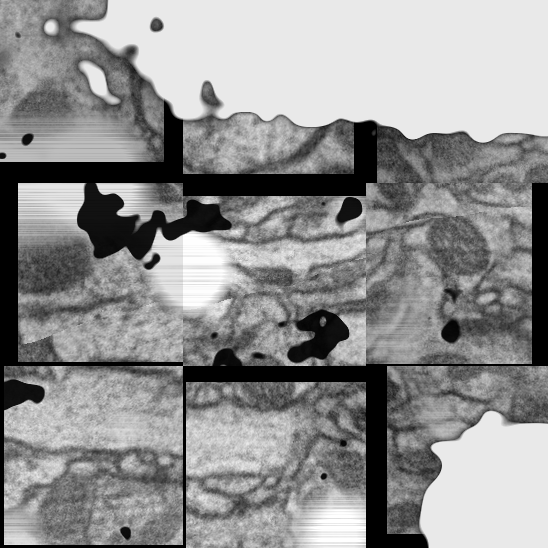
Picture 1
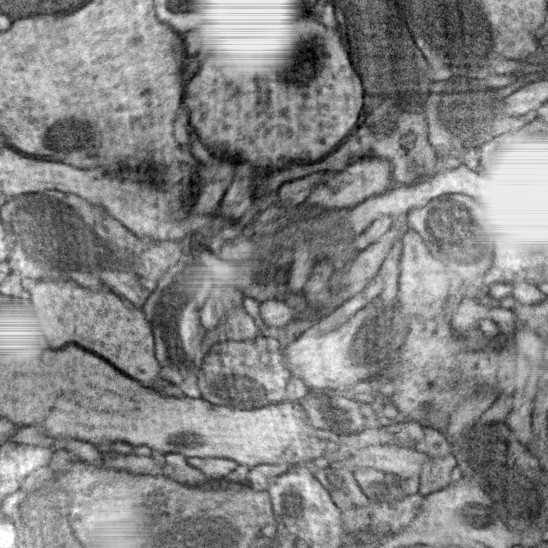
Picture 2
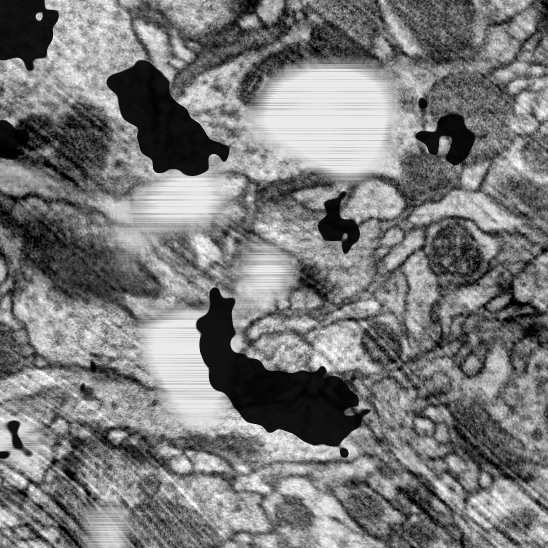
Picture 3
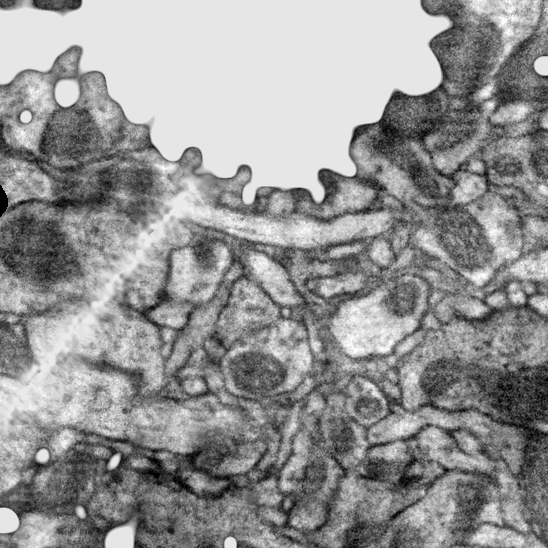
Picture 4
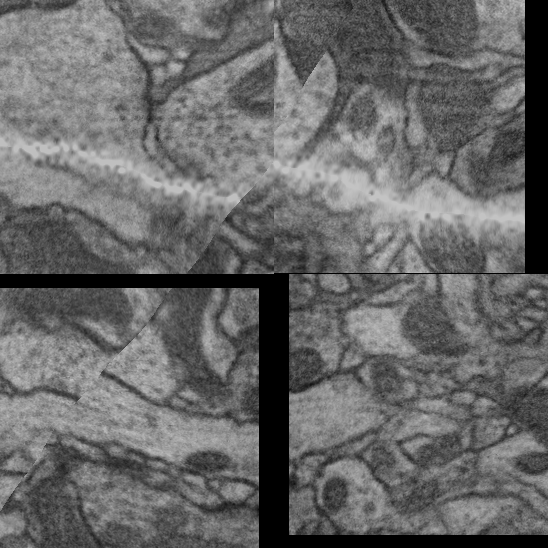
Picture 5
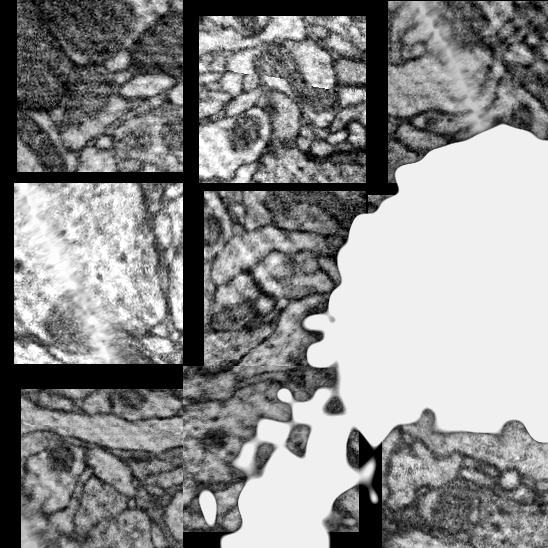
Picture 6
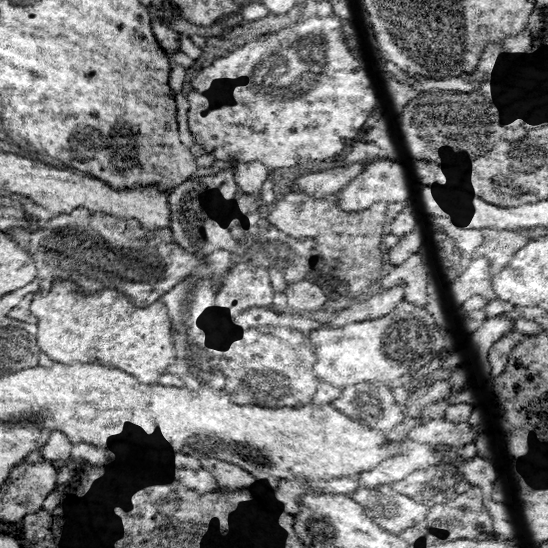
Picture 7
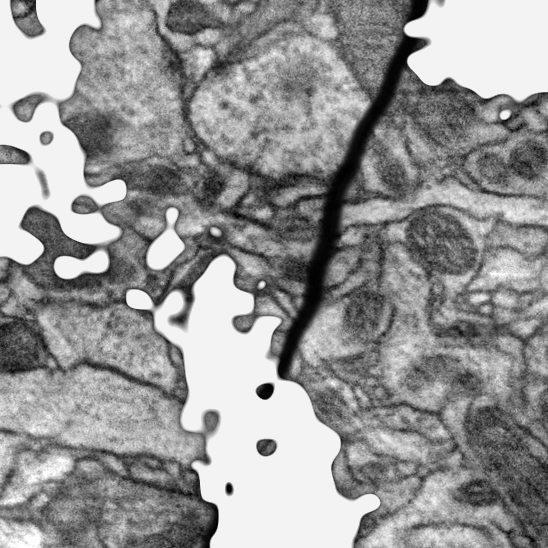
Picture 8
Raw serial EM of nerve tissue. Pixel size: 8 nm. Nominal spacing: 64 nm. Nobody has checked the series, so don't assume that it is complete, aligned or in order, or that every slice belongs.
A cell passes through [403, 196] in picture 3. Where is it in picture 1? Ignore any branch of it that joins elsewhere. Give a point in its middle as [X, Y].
[314, 220]

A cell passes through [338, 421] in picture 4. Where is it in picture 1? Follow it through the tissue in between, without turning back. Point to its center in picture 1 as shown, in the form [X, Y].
[359, 477]

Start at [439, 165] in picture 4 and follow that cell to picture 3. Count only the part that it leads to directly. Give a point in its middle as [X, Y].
[472, 117]

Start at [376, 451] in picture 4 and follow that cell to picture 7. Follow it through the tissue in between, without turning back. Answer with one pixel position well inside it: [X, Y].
[433, 486]

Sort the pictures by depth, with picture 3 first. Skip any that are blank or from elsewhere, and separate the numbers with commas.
3, 7, 5, 2, 8, 1, 6, 4

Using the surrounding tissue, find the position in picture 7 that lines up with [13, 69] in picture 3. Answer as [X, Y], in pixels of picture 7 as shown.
[54, 75]

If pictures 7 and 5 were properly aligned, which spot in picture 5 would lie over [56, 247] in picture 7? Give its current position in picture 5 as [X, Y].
[30, 249]

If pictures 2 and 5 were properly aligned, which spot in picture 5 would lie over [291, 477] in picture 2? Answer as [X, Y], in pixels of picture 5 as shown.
[335, 463]

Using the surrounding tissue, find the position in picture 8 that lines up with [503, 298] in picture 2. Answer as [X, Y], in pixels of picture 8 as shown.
[482, 306]

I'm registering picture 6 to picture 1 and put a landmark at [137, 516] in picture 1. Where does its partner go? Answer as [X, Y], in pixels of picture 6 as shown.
[516, 536]

